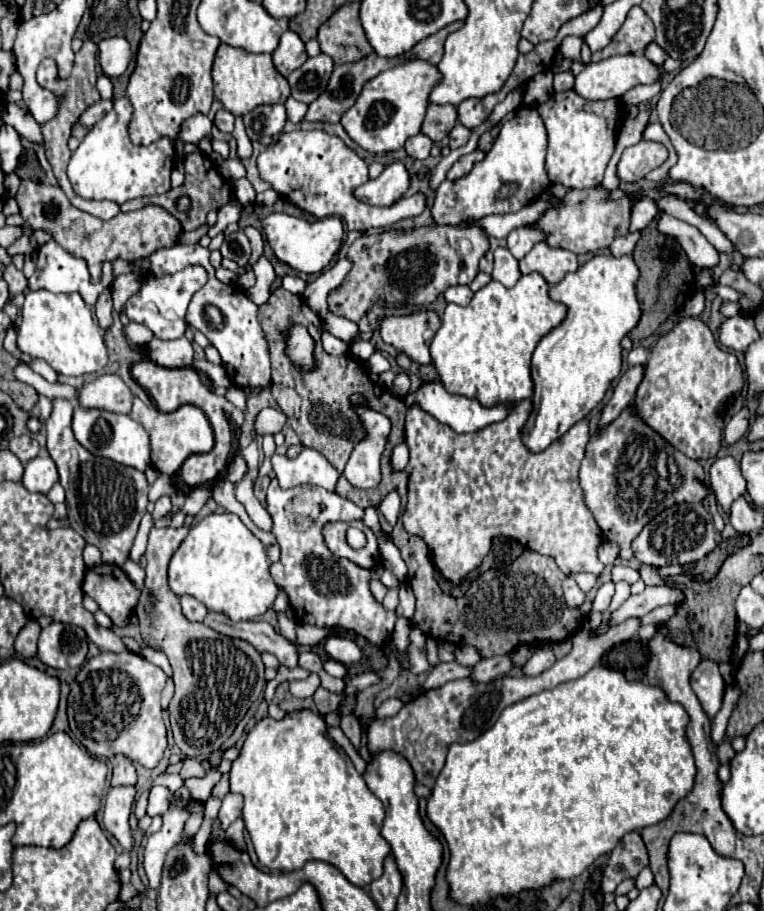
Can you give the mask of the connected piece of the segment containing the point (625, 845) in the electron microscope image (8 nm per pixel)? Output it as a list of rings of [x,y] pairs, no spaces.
[[[627,833],[611,851],[609,863],[603,871],[601,889],[613,893],[623,879],[635,879],[643,867],[647,867],[647,851],[639,833]]]

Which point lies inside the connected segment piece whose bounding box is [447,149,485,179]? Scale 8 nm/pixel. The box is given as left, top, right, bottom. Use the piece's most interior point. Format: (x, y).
(463, 166)

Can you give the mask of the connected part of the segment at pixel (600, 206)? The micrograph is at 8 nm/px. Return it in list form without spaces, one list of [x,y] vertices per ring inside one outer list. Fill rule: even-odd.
[[[601,185],[589,187],[589,189],[571,189],[561,199],[561,207],[549,207],[539,221],[535,221],[531,227],[537,227],[545,233],[545,243],[549,247],[567,249],[577,255],[585,253],[597,253],[599,249],[605,249],[613,243],[615,237],[621,237],[629,233],[629,217],[631,217],[631,203],[629,197],[623,199],[609,199],[607,189]]]

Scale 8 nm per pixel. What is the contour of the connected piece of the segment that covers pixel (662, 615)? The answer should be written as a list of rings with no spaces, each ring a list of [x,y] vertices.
[[[661,607],[661,609],[655,609],[655,611],[647,613],[647,615],[645,615],[643,619],[639,619],[639,621],[641,621],[641,625],[647,625],[647,623],[663,623],[663,621],[667,621],[673,613],[675,613],[675,607]]]

